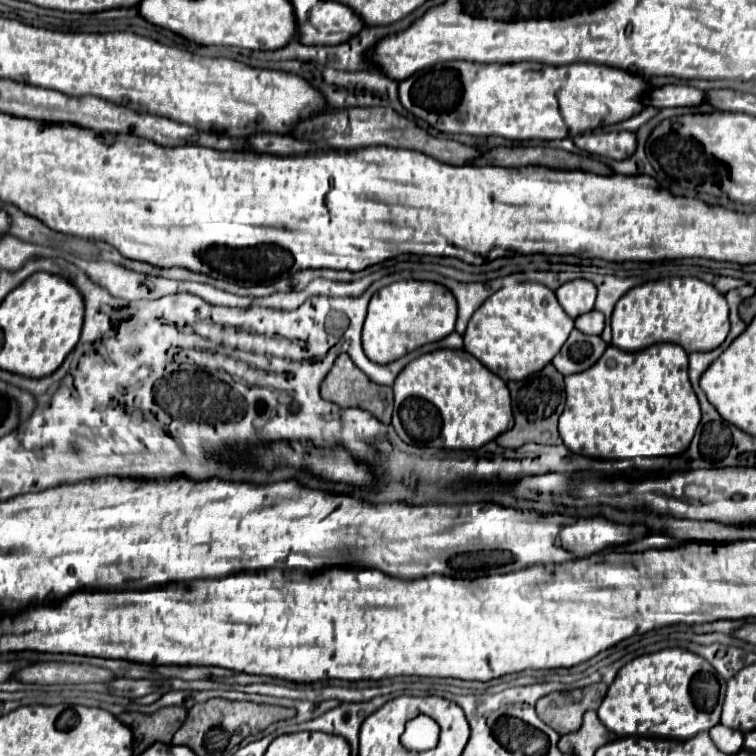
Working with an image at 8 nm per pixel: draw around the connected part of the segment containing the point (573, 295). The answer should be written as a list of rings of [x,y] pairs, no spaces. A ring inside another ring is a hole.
[[[577,278],[577,280],[571,280],[571,282],[561,284],[555,290],[555,294],[557,294],[559,304],[563,306],[563,310],[569,316],[577,318],[579,314],[585,314],[585,312],[593,310],[597,290],[595,290],[595,284],[591,280]]]

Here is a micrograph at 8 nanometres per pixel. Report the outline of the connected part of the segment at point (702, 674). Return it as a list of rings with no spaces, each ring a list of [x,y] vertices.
[[[667,648],[625,664],[609,686],[597,714],[617,736],[639,734],[649,738],[687,740],[719,724],[723,698],[725,684],[705,658],[683,648]]]

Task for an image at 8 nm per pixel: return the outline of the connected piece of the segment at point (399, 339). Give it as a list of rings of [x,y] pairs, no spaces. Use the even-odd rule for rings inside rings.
[[[399,280],[373,294],[363,326],[363,350],[369,360],[387,364],[427,342],[449,336],[455,320],[457,300],[449,288],[429,280]]]

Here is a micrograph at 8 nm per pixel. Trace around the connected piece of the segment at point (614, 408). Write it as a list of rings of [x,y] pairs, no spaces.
[[[659,342],[637,352],[609,346],[585,372],[565,376],[565,410],[558,420],[563,444],[583,456],[625,460],[637,456],[675,456],[687,450],[701,420],[701,408],[687,376],[687,352],[673,342]]]

